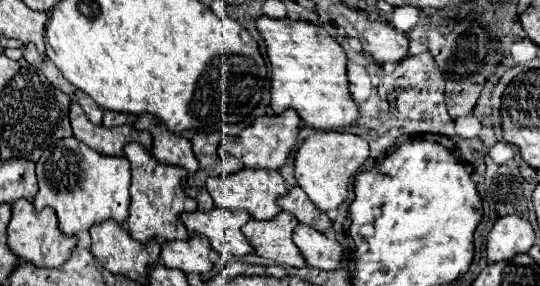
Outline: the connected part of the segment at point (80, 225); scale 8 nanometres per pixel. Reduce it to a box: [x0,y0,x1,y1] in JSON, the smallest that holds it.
[34,136,130,236]

